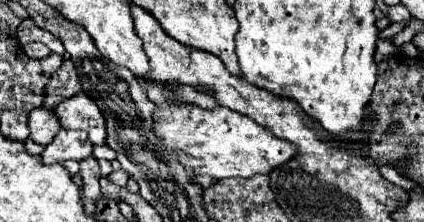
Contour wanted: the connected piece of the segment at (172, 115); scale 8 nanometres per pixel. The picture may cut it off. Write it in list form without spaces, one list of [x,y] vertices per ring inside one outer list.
[[[199,106],[159,108],[155,112],[155,134],[161,136],[165,146],[175,152],[179,164],[195,174],[209,174],[215,180],[269,174],[297,156],[297,146],[275,138],[271,130],[265,130],[249,116],[233,112],[225,106],[217,110],[203,110]]]

